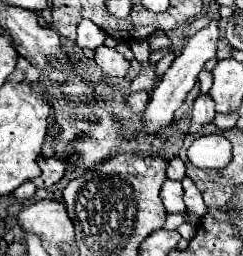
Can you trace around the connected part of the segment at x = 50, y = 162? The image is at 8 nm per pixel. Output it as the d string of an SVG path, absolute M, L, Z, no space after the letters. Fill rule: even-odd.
M39 157L37 163L41 167L41 175L35 177L33 183L37 187L51 187L53 183L57 183L63 177L63 173L65 173L64 160L66 158L49 157L49 159L45 159L45 157Z

